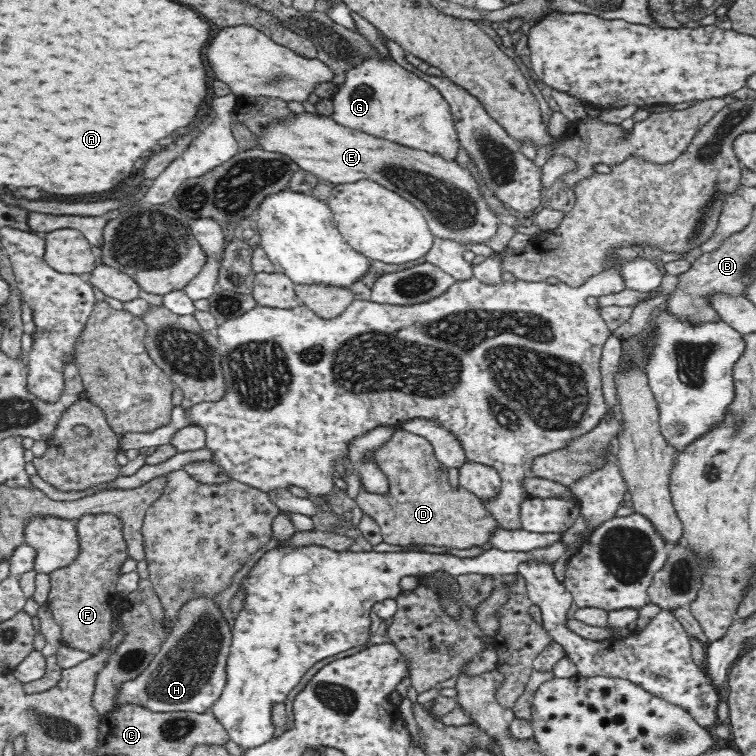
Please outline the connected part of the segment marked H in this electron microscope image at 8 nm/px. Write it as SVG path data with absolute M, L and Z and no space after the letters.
M190 597L177 610L170 629L170 636L144 672L120 684L113 700L114 708L110 711L132 704L156 713L203 713L218 700L227 684L226 667L232 633L216 597Z

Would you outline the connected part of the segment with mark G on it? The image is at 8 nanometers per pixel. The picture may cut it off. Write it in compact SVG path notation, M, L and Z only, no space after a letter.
M352 11L351 17L354 21L353 30L368 41L375 53L370 55L370 58L366 55L364 62L357 63L356 66L348 68L348 72L345 72L343 81L337 84L335 93L331 96L333 106L331 117L338 124L344 125L349 129L358 129L376 138L388 140L412 150L436 154L446 160L446 162L456 160L461 144L457 137L457 130L455 129L449 102L434 85L424 81L415 73L410 72L410 70L402 68L394 60L386 45L388 44L388 38L383 32L380 32L371 22L362 18L357 12Z

